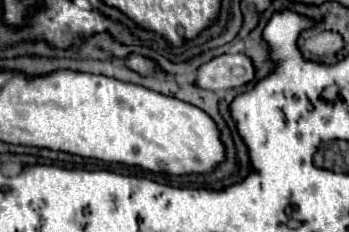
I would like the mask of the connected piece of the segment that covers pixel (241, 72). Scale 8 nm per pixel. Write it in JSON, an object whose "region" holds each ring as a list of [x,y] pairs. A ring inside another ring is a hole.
{"region":[[[223,54],[199,68],[197,84],[205,90],[221,92],[221,90],[245,86],[253,80],[253,76],[255,76],[255,68],[249,56]]]}

